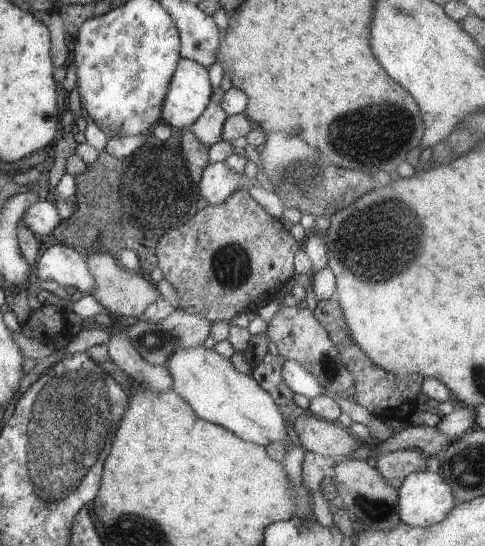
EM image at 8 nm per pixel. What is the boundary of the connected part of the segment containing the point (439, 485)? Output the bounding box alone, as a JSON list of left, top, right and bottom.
[397,472,457,527]

